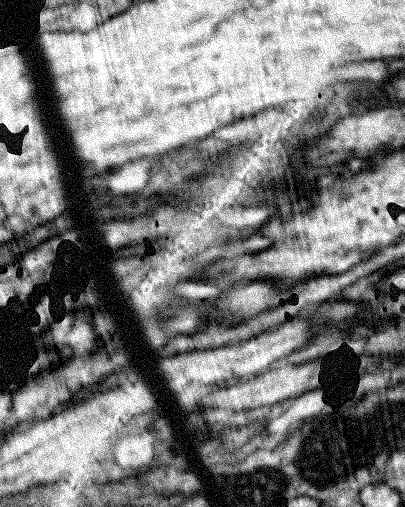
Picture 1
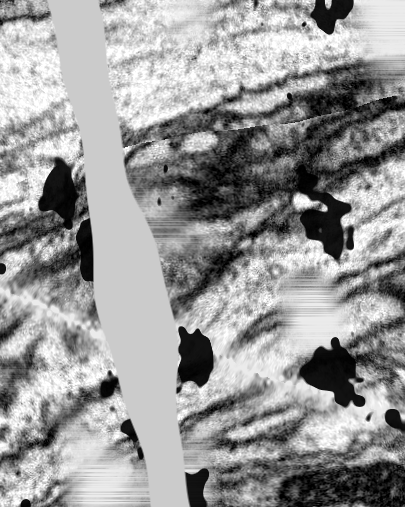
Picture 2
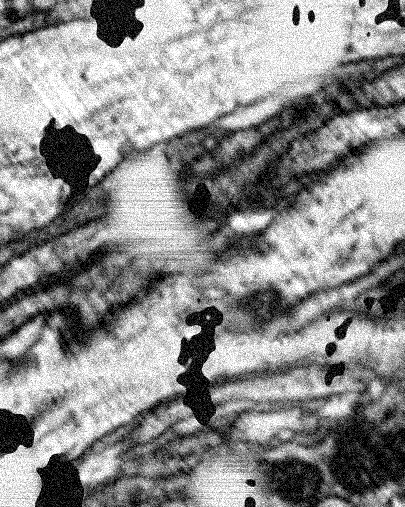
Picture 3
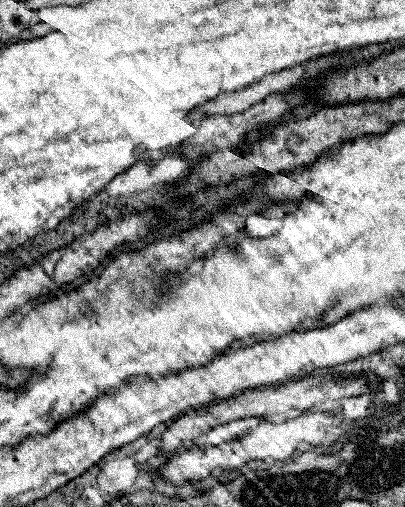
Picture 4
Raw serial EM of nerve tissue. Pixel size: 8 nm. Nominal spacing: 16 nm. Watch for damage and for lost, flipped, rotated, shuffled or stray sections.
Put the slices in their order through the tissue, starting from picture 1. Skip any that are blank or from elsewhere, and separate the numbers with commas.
1, 3, 2, 4

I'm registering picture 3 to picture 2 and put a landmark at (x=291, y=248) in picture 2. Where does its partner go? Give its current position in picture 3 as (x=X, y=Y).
(x=234, y=270)

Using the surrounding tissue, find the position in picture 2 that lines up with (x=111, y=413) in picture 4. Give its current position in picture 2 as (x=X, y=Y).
(x=103, y=415)

